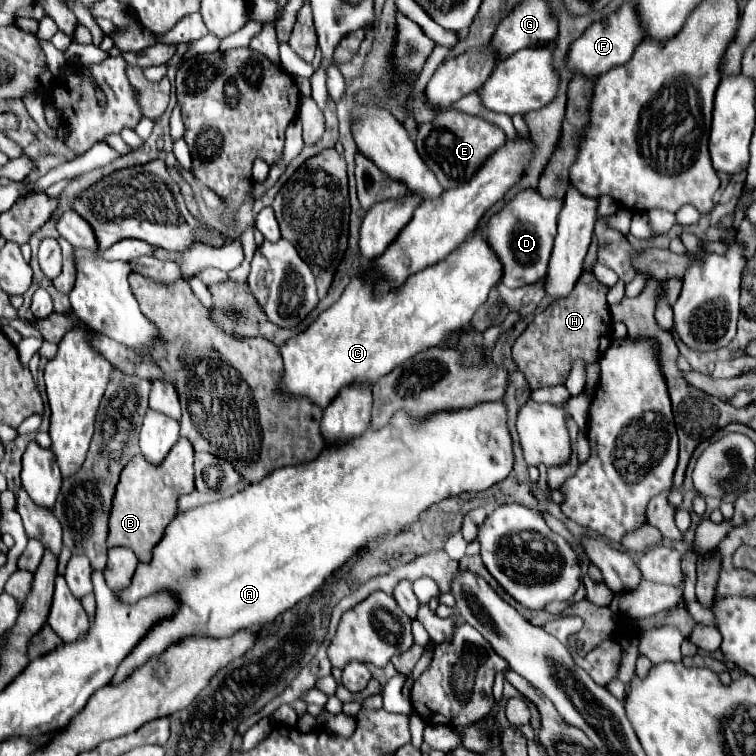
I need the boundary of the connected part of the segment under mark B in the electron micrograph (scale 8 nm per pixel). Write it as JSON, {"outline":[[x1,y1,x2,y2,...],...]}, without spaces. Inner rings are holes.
{"outline":[[180,437,178,442,172,446,172,450,168,452,168,456,163,460,162,464,154,466,150,462,146,462,146,458,142,454,134,456,120,472,116,490,114,490,114,498,112,498,112,508,110,508,110,522,108,522,108,546,126,546,130,548,136,558,140,562,148,562,150,554,152,554,152,546,162,538,164,528,170,524,170,520,174,518,174,514,178,514,178,499,185,494,190,494,194,490,194,450,190,446,190,442,184,437]]}

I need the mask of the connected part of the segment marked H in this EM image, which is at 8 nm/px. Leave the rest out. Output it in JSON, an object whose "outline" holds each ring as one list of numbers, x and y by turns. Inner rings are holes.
{"outline":[[586,270,578,278,572,294,566,300,558,300,550,304,544,312,536,314,528,328,516,338,512,346,512,358,518,370,528,380,530,390,564,384,576,360,594,362,602,358,606,346,604,342,610,338,606,294,608,288,600,284,590,270],[600,328,606,328,606,338,602,338]]}

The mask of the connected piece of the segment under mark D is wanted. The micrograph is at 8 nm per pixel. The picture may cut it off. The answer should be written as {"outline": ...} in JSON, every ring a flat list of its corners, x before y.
{"outline":[[536,188,520,190,500,212,488,218,486,224,486,242,496,252,502,264,502,284,508,288,518,288,526,284,534,284,544,278,548,260,552,254,558,216,562,212,562,198,544,198]]}

